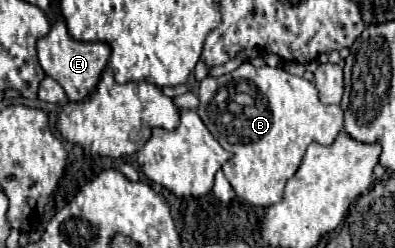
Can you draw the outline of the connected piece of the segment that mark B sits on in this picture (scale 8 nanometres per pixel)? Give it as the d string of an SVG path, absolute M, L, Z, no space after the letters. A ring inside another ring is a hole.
M249 62L219 78L203 78L197 112L219 144L233 148L233 158L221 170L235 194L253 206L277 204L283 198L285 182L297 172L307 146L311 142L331 144L343 128L343 110L323 104L313 82L283 68L255 68ZM239 92L249 94L253 104L241 106L233 102L231 96Z

